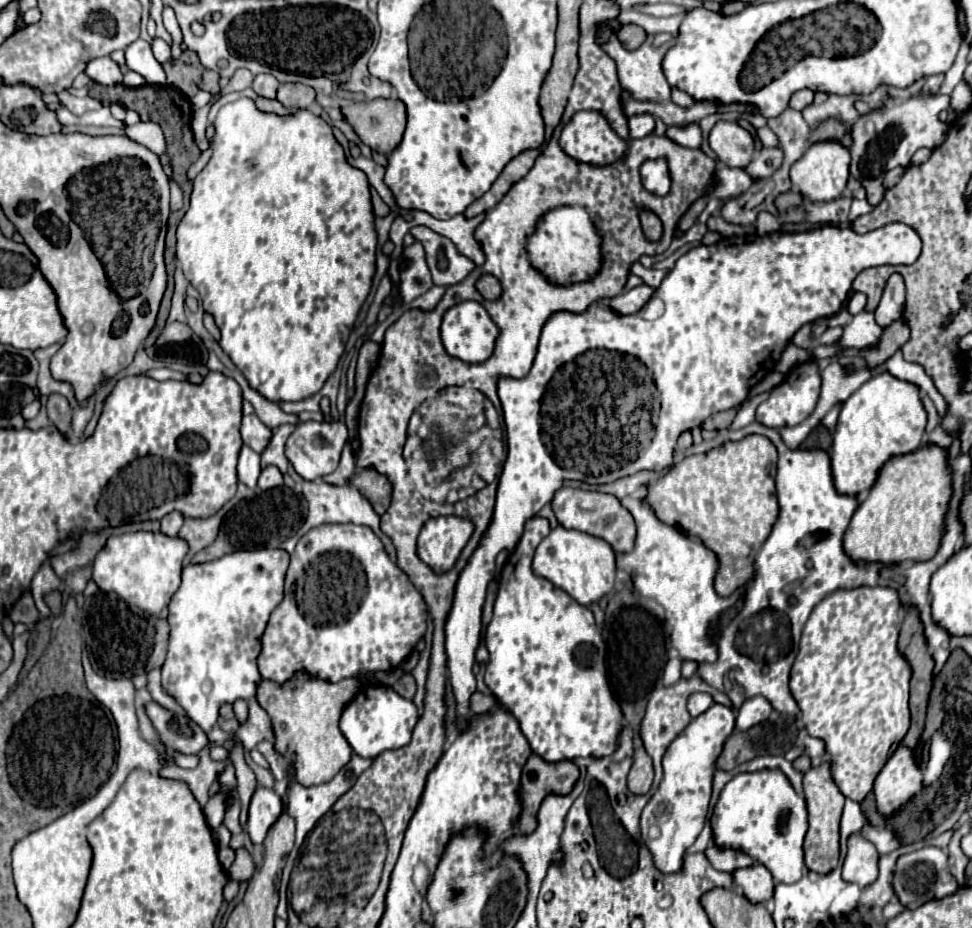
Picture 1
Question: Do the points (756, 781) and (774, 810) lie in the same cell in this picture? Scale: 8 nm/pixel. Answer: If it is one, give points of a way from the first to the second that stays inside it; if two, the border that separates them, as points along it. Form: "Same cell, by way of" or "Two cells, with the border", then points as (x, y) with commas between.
Same cell, by way of (762, 798)

